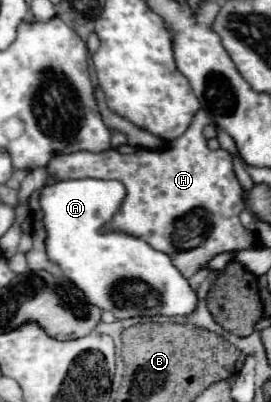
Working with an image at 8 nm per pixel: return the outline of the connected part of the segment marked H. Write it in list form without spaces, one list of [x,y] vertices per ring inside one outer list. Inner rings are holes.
[[[199,111],[187,133],[175,141],[167,141],[167,149],[159,153],[151,153],[149,149],[139,149],[131,155],[123,155],[117,149],[101,153],[61,153],[55,155],[45,169],[49,177],[55,177],[57,181],[85,177],[121,181],[127,195],[113,219],[105,223],[103,233],[119,231],[143,239],[153,249],[169,255],[173,265],[189,279],[223,251],[255,247],[255,235],[239,221],[245,199],[233,171],[233,157],[225,149],[211,151],[207,147],[207,139],[203,137],[203,127],[207,123],[209,117]]]

